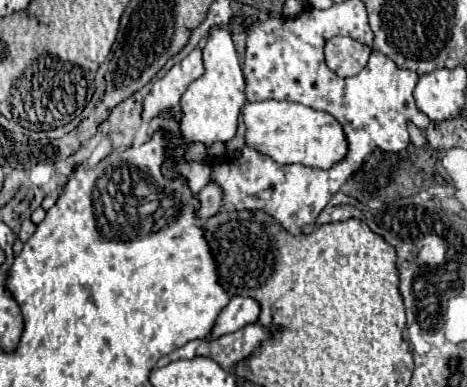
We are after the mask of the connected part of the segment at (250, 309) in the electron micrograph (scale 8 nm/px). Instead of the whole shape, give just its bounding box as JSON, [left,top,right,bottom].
[210,295,260,337]

